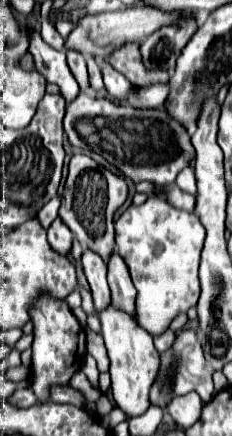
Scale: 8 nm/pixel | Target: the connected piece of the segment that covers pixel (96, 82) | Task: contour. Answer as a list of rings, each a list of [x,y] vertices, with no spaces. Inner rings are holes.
[[[87,58],[87,68],[89,68],[89,82],[93,90],[103,90],[103,78],[101,78],[101,70],[95,62],[95,58]]]

